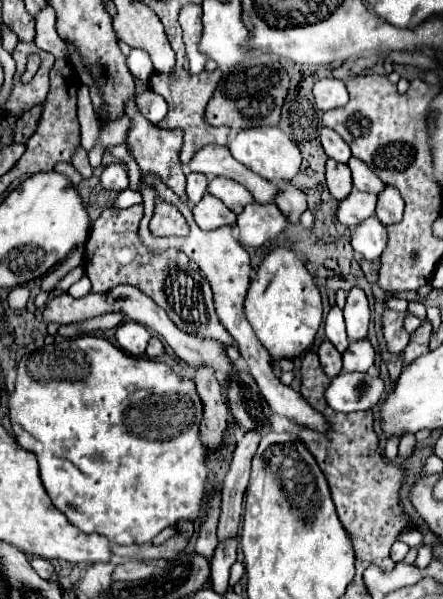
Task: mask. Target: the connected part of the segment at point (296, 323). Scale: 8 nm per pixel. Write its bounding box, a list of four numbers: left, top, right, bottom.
[245,247,321,361]

